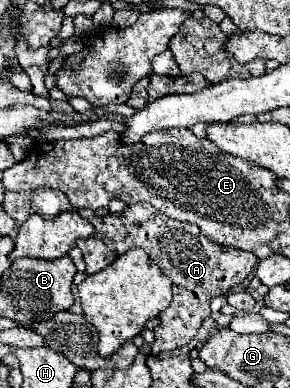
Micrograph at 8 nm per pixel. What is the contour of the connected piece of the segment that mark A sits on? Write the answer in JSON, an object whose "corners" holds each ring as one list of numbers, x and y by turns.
{"corners":[[150,204,126,206,120,214,94,216,92,224,96,228,96,234,92,234,86,242,78,242,88,274,106,268,116,256,124,254,130,248,142,248,174,284,174,298,170,306,158,316,162,324,154,330,156,342,152,344,152,354,174,350,190,342,196,336,200,324,212,314,210,300,238,288,258,262,254,254,246,250,234,250,234,246,218,246,216,242,210,242,210,238,206,238,198,230,198,226,190,222,170,220]]}

